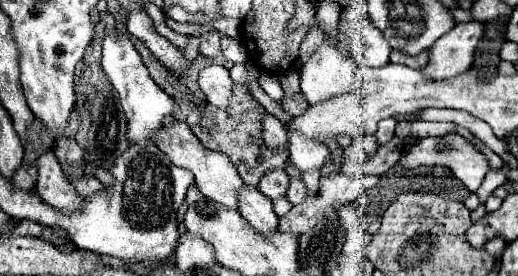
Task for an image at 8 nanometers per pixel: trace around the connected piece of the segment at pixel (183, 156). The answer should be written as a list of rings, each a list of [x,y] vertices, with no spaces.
[[[173,122],[171,126],[161,126],[159,128],[159,138],[155,138],[153,142],[175,166],[185,168],[189,172],[193,172],[195,176],[195,186],[199,186],[199,192],[213,200],[219,202],[227,208],[237,208],[237,190],[243,186],[243,180],[239,178],[235,166],[231,164],[231,160],[225,154],[219,152],[211,152],[207,150],[191,132],[191,128],[185,122]]]

